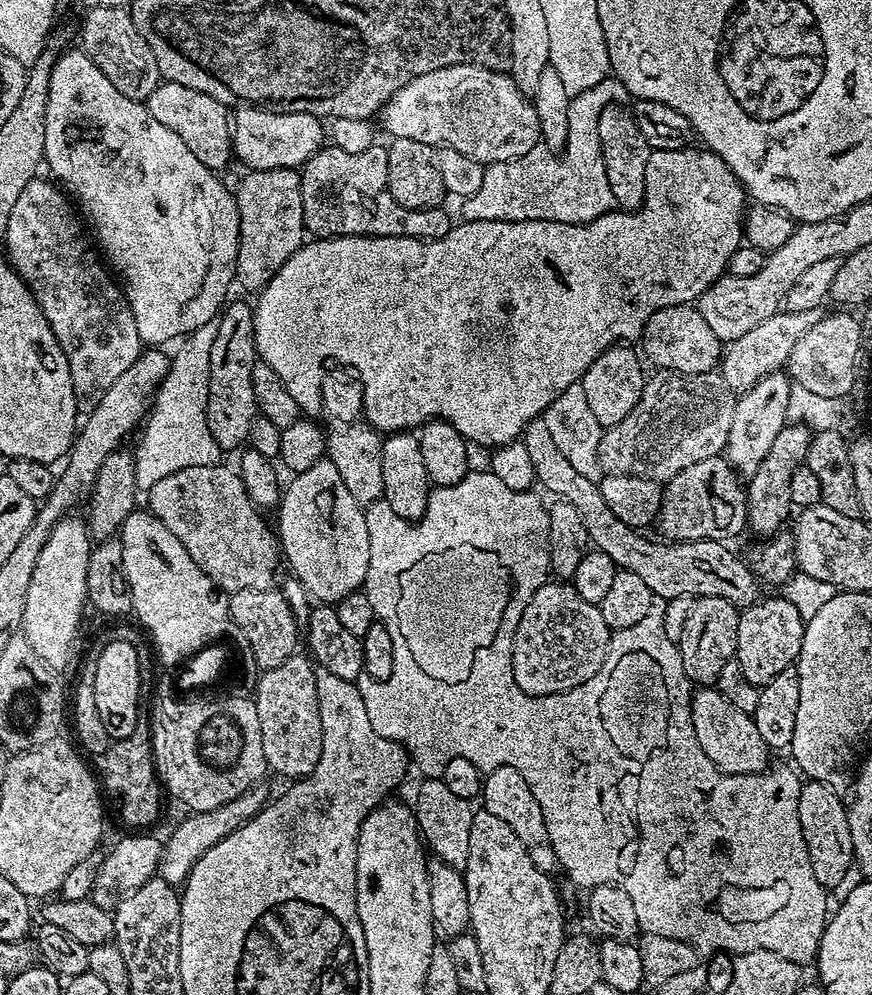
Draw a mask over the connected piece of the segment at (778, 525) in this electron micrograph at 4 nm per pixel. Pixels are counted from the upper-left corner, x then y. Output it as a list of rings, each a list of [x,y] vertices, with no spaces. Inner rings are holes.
[[[789,423],[778,434],[778,438],[774,438],[774,446],[770,446],[770,454],[762,458],[762,466],[758,466],[758,470],[754,470],[754,474],[747,481],[748,528],[758,536],[756,538],[776,536],[785,527],[784,519],[788,515],[789,517],[793,515],[794,505],[790,498],[790,482],[794,479],[794,472],[805,467],[812,437],[813,433],[804,425]]]

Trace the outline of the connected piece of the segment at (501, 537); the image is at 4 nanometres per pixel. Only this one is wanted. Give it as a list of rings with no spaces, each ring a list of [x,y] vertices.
[[[472,470],[462,478],[462,482],[458,482],[454,486],[433,487],[428,494],[426,514],[422,514],[422,518],[415,522],[398,518],[398,514],[394,514],[394,510],[390,510],[390,506],[385,500],[379,500],[364,508],[364,527],[368,529],[370,534],[370,566],[364,569],[362,590],[366,594],[366,598],[370,598],[370,606],[374,610],[376,620],[384,624],[386,630],[390,630],[390,639],[394,642],[394,674],[390,674],[390,678],[383,682],[364,682],[359,685],[362,702],[366,706],[366,718],[370,718],[370,726],[374,726],[374,734],[378,734],[382,738],[390,738],[401,744],[404,751],[408,753],[411,763],[415,767],[416,764],[420,767],[421,773],[419,775],[424,778],[443,777],[444,767],[446,762],[450,762],[450,758],[466,758],[466,762],[474,762],[474,766],[478,766],[481,773],[484,774],[493,772],[498,766],[514,766],[514,770],[518,770],[518,774],[522,774],[522,778],[526,778],[526,782],[530,786],[530,794],[534,794],[534,802],[538,802],[538,806],[542,810],[542,818],[546,822],[546,834],[550,834],[550,846],[554,846],[556,863],[562,872],[564,868],[565,874],[578,887],[584,888],[583,890],[591,890],[597,886],[620,888],[626,894],[626,898],[630,898],[630,902],[634,902],[634,914],[638,914],[638,926],[641,933],[649,936],[676,938],[686,944],[691,944],[700,954],[704,954],[704,952],[708,952],[707,954],[773,952],[794,964],[811,965],[815,961],[816,952],[820,949],[820,939],[824,933],[824,927],[827,926],[830,919],[830,907],[828,908],[829,893],[820,885],[818,878],[814,878],[814,866],[810,866],[810,854],[806,850],[802,822],[798,822],[801,777],[798,775],[797,769],[792,766],[789,768],[772,766],[763,774],[754,776],[727,776],[725,772],[719,772],[716,769],[714,762],[710,762],[710,758],[706,758],[706,754],[702,754],[702,746],[698,746],[698,738],[694,734],[694,726],[692,725],[690,681],[686,670],[682,670],[682,658],[677,641],[666,638],[666,630],[664,629],[665,601],[659,598],[653,599],[650,611],[646,613],[646,618],[642,618],[642,622],[637,622],[635,626],[629,628],[619,629],[620,647],[608,654],[609,658],[618,658],[616,668],[612,672],[612,682],[610,682],[614,688],[612,692],[616,692],[616,686],[618,686],[616,682],[620,682],[616,678],[616,674],[622,674],[622,690],[628,692],[628,706],[636,706],[636,708],[628,708],[628,714],[632,714],[632,716],[636,714],[636,722],[640,724],[638,730],[646,730],[644,736],[648,736],[648,740],[656,740],[656,748],[652,748],[652,760],[648,764],[648,774],[646,774],[646,782],[644,782],[646,784],[646,792],[644,792],[646,800],[642,802],[644,812],[636,820],[636,828],[634,826],[618,828],[612,824],[612,830],[614,828],[622,830],[622,832],[612,834],[612,832],[608,832],[608,824],[598,822],[594,828],[594,822],[590,822],[590,818],[584,818],[580,814],[574,822],[574,816],[568,816],[564,812],[566,808],[560,808],[560,804],[566,804],[566,802],[558,800],[558,798],[554,800],[554,792],[558,794],[558,790],[554,790],[558,786],[556,784],[558,776],[554,776],[554,778],[548,776],[548,772],[544,768],[532,770],[534,766],[530,764],[530,760],[526,762],[522,758],[528,752],[522,752],[518,746],[512,744],[510,738],[506,738],[508,734],[504,734],[500,730],[504,726],[496,726],[496,710],[500,716],[500,706],[498,706],[500,704],[500,686],[508,686],[506,682],[510,682],[512,639],[515,636],[515,628],[518,626],[522,612],[526,608],[526,604],[530,602],[531,596],[545,584],[550,576],[548,554],[542,543],[542,537],[548,526],[546,504],[545,501],[540,501],[534,493],[535,491],[532,490],[526,492],[506,490],[506,485],[503,482],[498,482],[498,478],[494,478],[491,471],[476,472],[476,470]]]

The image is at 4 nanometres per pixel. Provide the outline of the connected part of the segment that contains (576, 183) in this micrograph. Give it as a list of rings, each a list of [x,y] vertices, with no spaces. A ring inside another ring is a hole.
[[[609,78],[598,82],[590,90],[571,97],[569,102],[569,136],[559,154],[549,154],[540,150],[529,152],[527,156],[510,162],[494,162],[485,167],[482,174],[482,186],[478,191],[463,197],[460,208],[464,220],[553,220],[567,224],[589,224],[597,216],[604,216],[617,207],[614,190],[610,190],[610,178],[606,178],[606,166],[600,149],[598,120],[602,110],[613,107],[625,99],[626,93],[622,82]]]

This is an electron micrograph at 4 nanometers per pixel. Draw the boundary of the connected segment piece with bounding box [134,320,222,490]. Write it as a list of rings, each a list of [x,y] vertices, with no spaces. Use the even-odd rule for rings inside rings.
[[[216,320],[198,326],[179,341],[180,349],[170,356],[168,373],[156,392],[151,409],[139,433],[140,445],[134,448],[136,487],[147,490],[162,478],[172,476],[186,466],[210,466],[221,459],[222,449],[214,442],[206,426],[206,402],[210,386],[210,346],[214,346]]]

